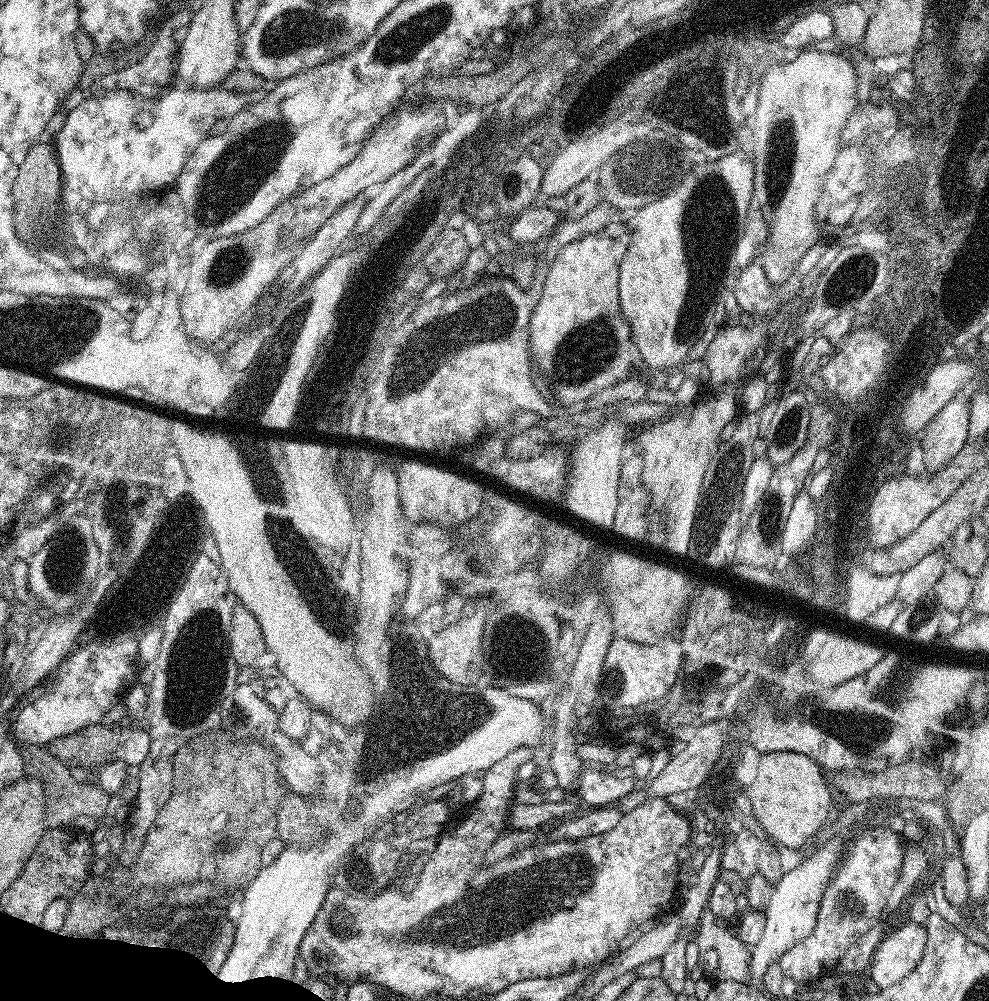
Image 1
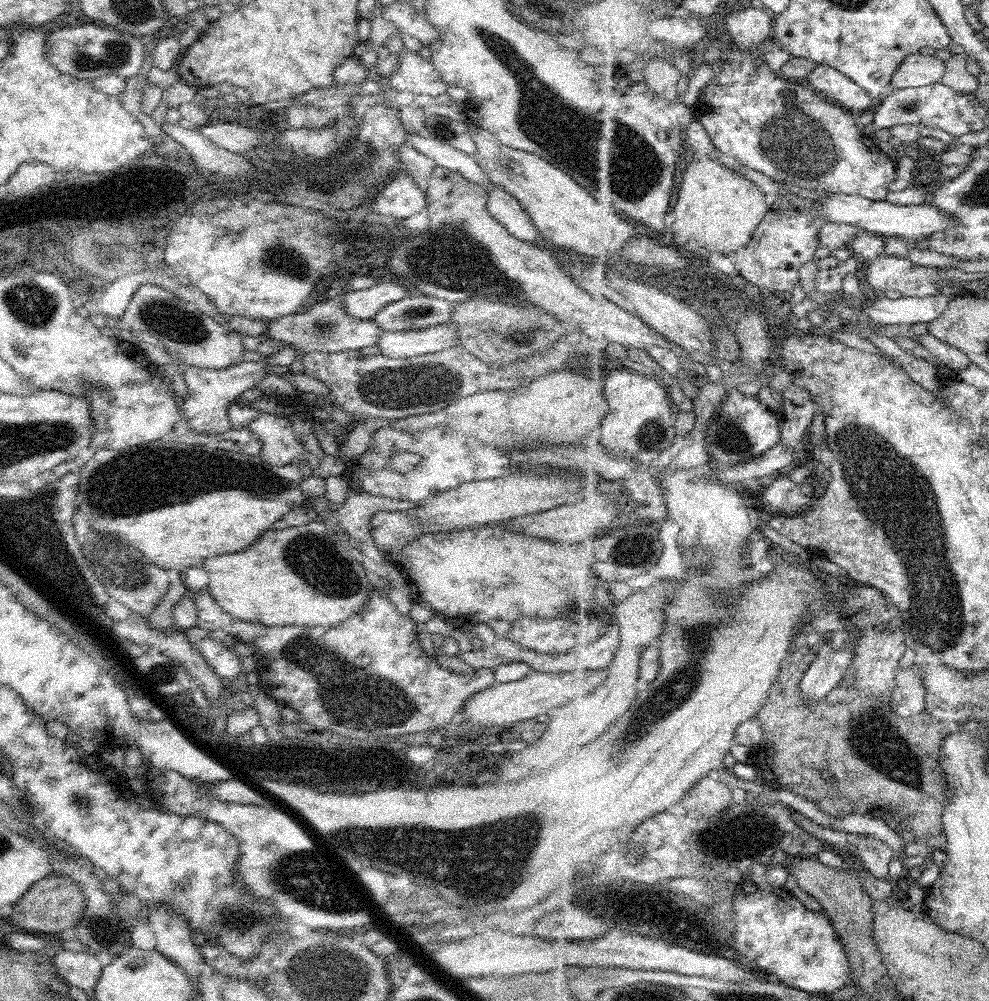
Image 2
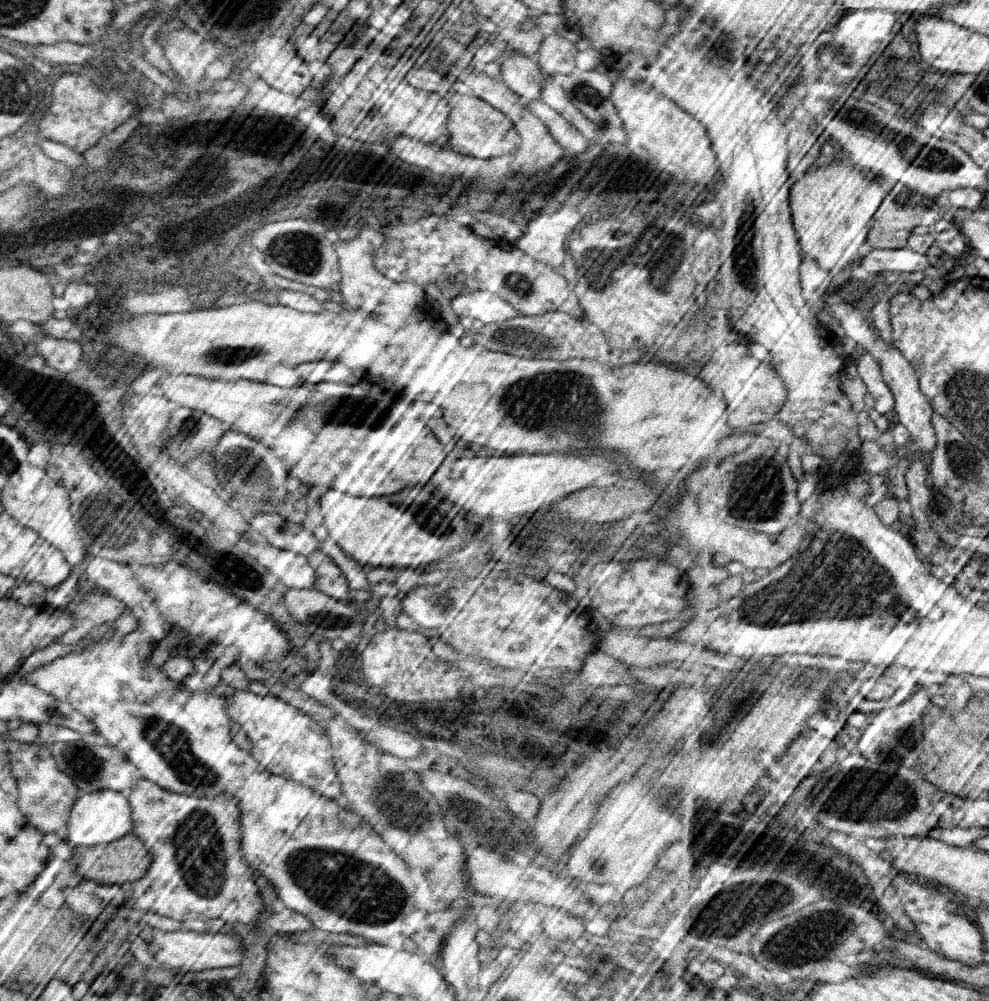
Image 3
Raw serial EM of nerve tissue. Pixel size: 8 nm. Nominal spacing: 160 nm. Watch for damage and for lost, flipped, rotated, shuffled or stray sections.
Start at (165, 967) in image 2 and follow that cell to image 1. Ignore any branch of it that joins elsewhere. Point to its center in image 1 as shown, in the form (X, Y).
(208, 56)

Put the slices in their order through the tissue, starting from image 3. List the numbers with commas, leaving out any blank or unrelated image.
3, 1, 2

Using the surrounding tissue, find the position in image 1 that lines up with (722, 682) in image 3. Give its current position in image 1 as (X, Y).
(335, 556)

